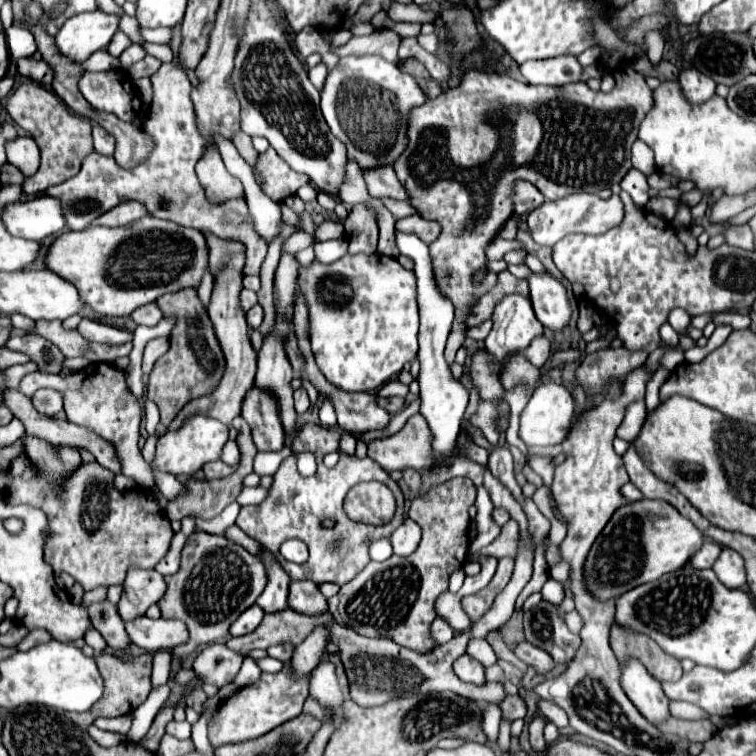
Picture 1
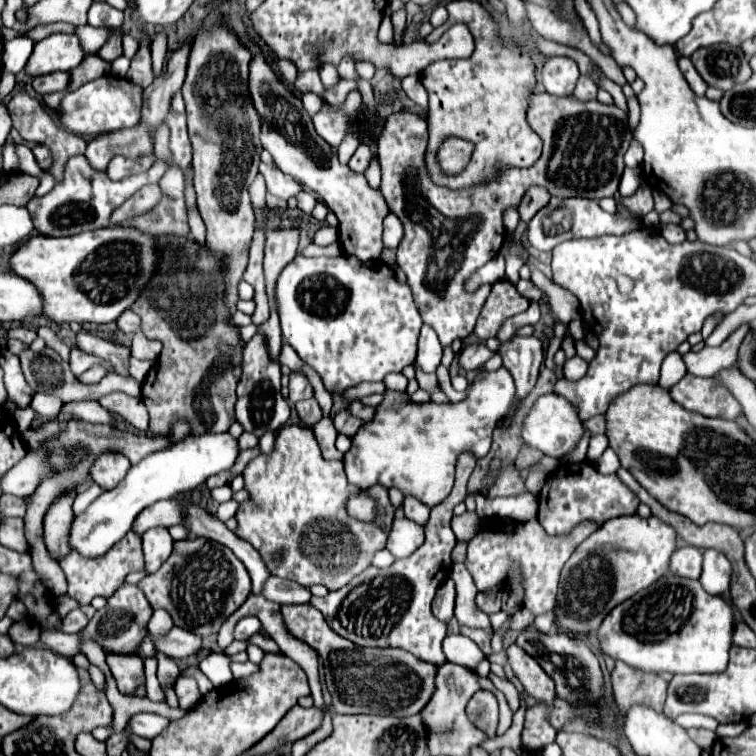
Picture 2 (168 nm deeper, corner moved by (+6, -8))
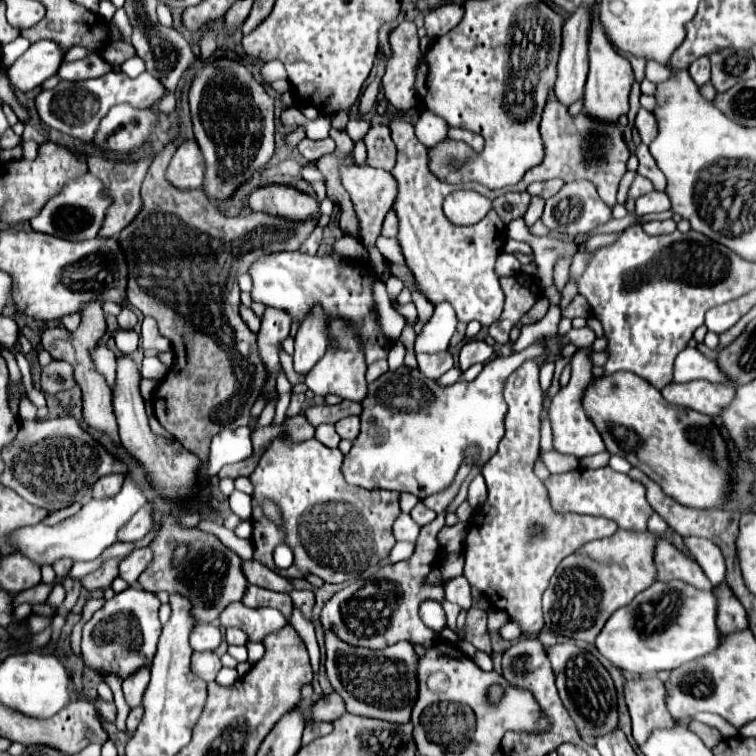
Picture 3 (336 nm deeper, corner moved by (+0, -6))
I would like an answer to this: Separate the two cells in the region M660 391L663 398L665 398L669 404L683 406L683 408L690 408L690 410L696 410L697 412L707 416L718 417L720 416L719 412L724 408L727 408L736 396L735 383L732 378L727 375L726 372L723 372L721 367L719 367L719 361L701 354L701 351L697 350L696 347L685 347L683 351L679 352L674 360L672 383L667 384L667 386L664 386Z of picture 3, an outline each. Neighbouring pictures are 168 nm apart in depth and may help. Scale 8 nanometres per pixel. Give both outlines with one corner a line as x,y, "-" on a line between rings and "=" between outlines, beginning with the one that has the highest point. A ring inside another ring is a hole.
697,348
685,349
674,360
672,383
707,380
718,385
735,385
732,378
719,367
719,361
701,354
=
702,379
669,383
660,391
669,404
718,417
736,396
735,385
718,385

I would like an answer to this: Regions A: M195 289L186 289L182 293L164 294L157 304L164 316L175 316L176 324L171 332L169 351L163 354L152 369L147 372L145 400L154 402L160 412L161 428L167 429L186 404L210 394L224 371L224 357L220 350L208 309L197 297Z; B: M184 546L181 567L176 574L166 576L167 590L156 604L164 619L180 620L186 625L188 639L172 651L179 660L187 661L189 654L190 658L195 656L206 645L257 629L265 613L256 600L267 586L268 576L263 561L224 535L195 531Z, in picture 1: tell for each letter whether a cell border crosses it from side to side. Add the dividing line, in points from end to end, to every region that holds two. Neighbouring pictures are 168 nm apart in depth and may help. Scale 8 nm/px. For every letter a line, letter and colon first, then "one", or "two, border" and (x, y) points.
A: one
B: two, border (255, 603), (247, 607), (230, 624), (228, 629), (230, 636)

